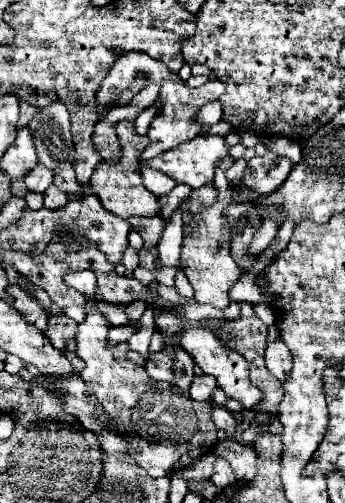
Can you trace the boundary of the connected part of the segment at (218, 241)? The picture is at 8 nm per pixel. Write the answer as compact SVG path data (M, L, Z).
M218 168L216 182L218 200L212 206L202 206L200 212L184 212L184 244L182 244L182 270L188 276L194 288L194 300L200 304L212 304L216 308L226 308L230 304L228 292L242 276L240 266L230 256L230 226L224 220L224 208L232 200L232 186L224 176L224 170Z

